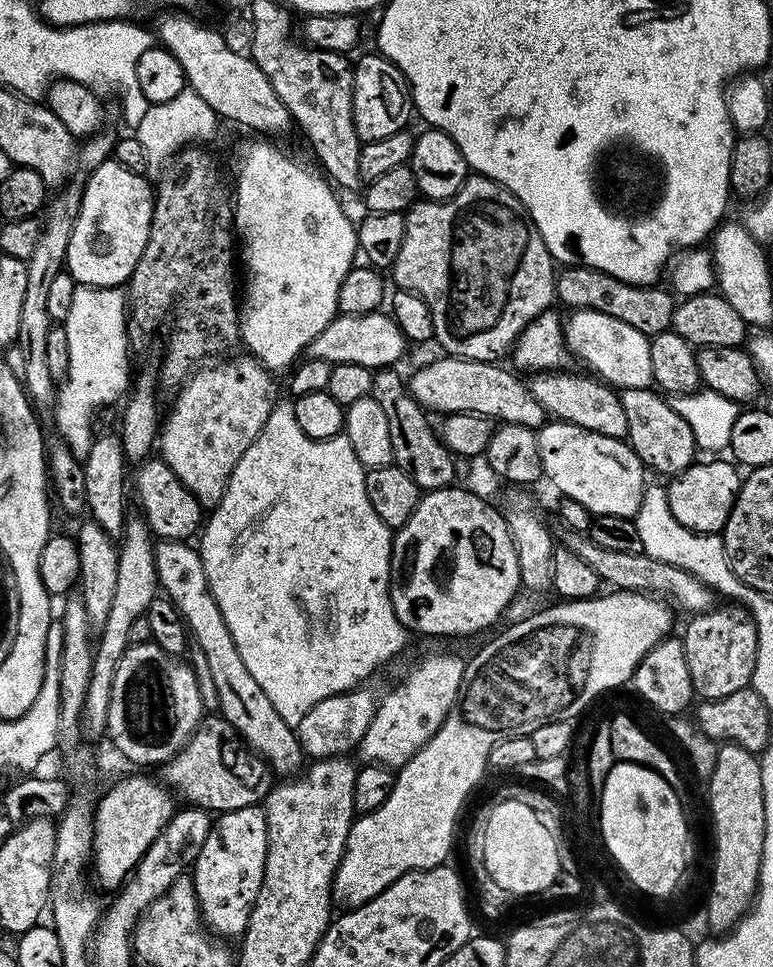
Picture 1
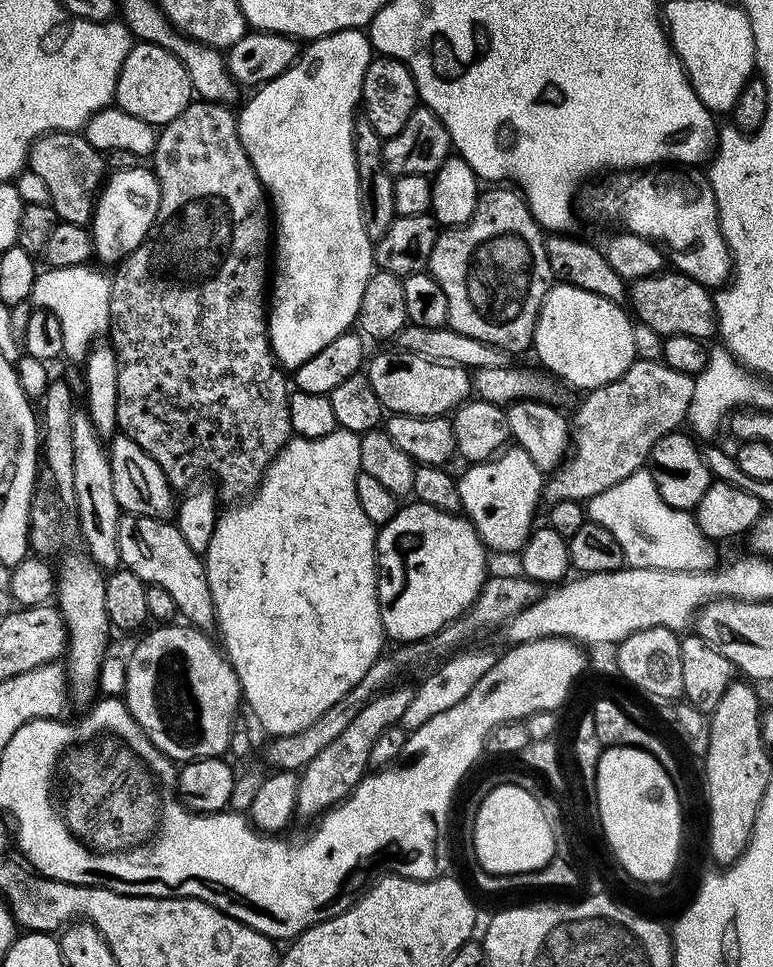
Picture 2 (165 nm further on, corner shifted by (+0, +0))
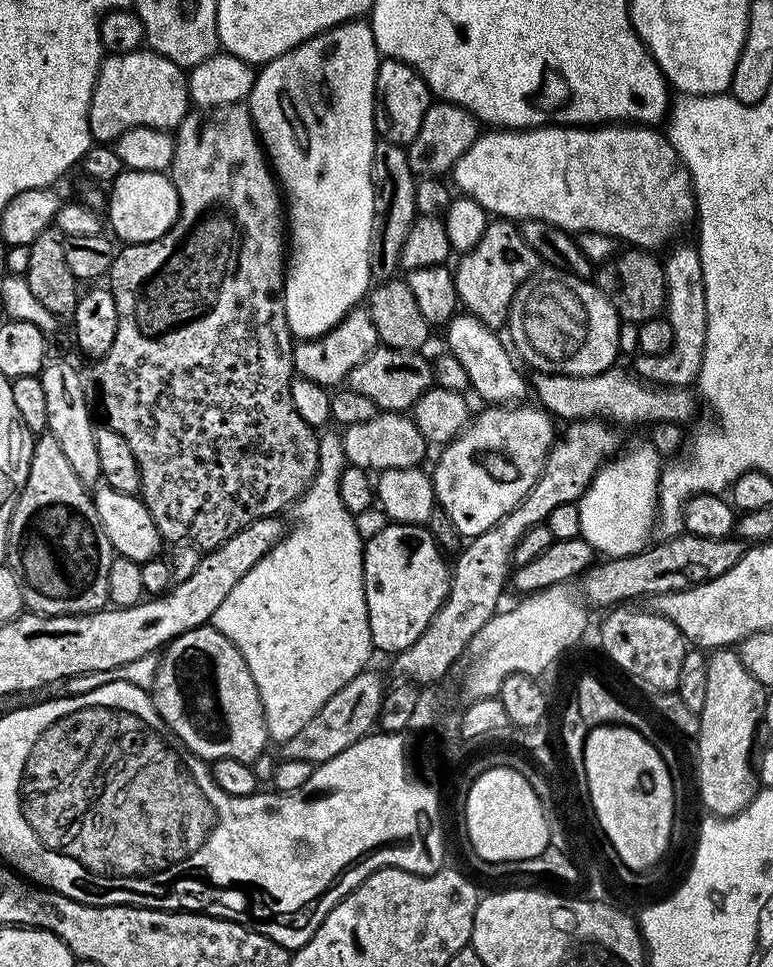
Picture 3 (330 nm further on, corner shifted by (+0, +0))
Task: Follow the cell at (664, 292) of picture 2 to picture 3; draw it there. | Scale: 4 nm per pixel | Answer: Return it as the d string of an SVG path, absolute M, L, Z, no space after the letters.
M629 247L624 251L595 269L594 283L596 289L610 302L610 306L614 306L616 315L621 321L629 324L645 324L650 318L660 316L666 308L668 291L664 266L659 255L643 248Z

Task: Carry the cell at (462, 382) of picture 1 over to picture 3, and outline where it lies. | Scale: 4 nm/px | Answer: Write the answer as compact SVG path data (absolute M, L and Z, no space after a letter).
M377 346L365 360L354 366L354 370L350 370L347 387L372 399L382 412L407 413L418 402L418 398L422 398L422 394L426 394L426 390L434 384L429 357L420 355L424 354Z

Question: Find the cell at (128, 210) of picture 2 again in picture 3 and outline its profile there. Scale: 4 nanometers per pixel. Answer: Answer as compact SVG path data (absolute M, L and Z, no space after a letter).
M125 170L110 186L106 196L106 220L112 223L111 235L117 241L125 240L128 246L162 238L162 234L172 229L179 213L178 190L163 172Z

